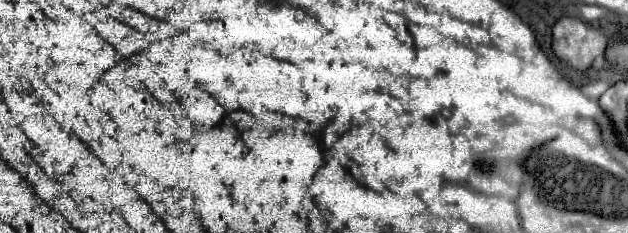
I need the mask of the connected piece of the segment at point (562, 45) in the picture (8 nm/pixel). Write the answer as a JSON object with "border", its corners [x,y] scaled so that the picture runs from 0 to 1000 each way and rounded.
{"border":[[[895,73],[879,124],[882,227],[920,305],[930,305],[962,227],[968,159],[955,116],[943,116],[920,73]]]}

